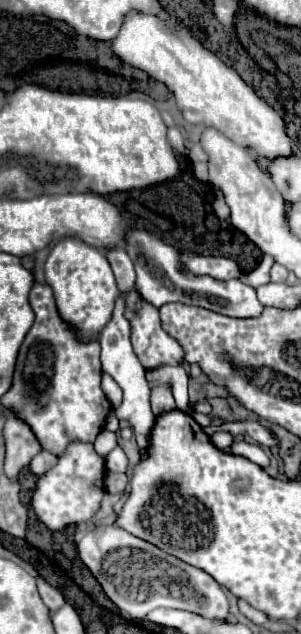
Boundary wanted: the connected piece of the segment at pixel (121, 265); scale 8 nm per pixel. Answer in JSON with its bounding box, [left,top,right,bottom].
[104,246,136,292]

